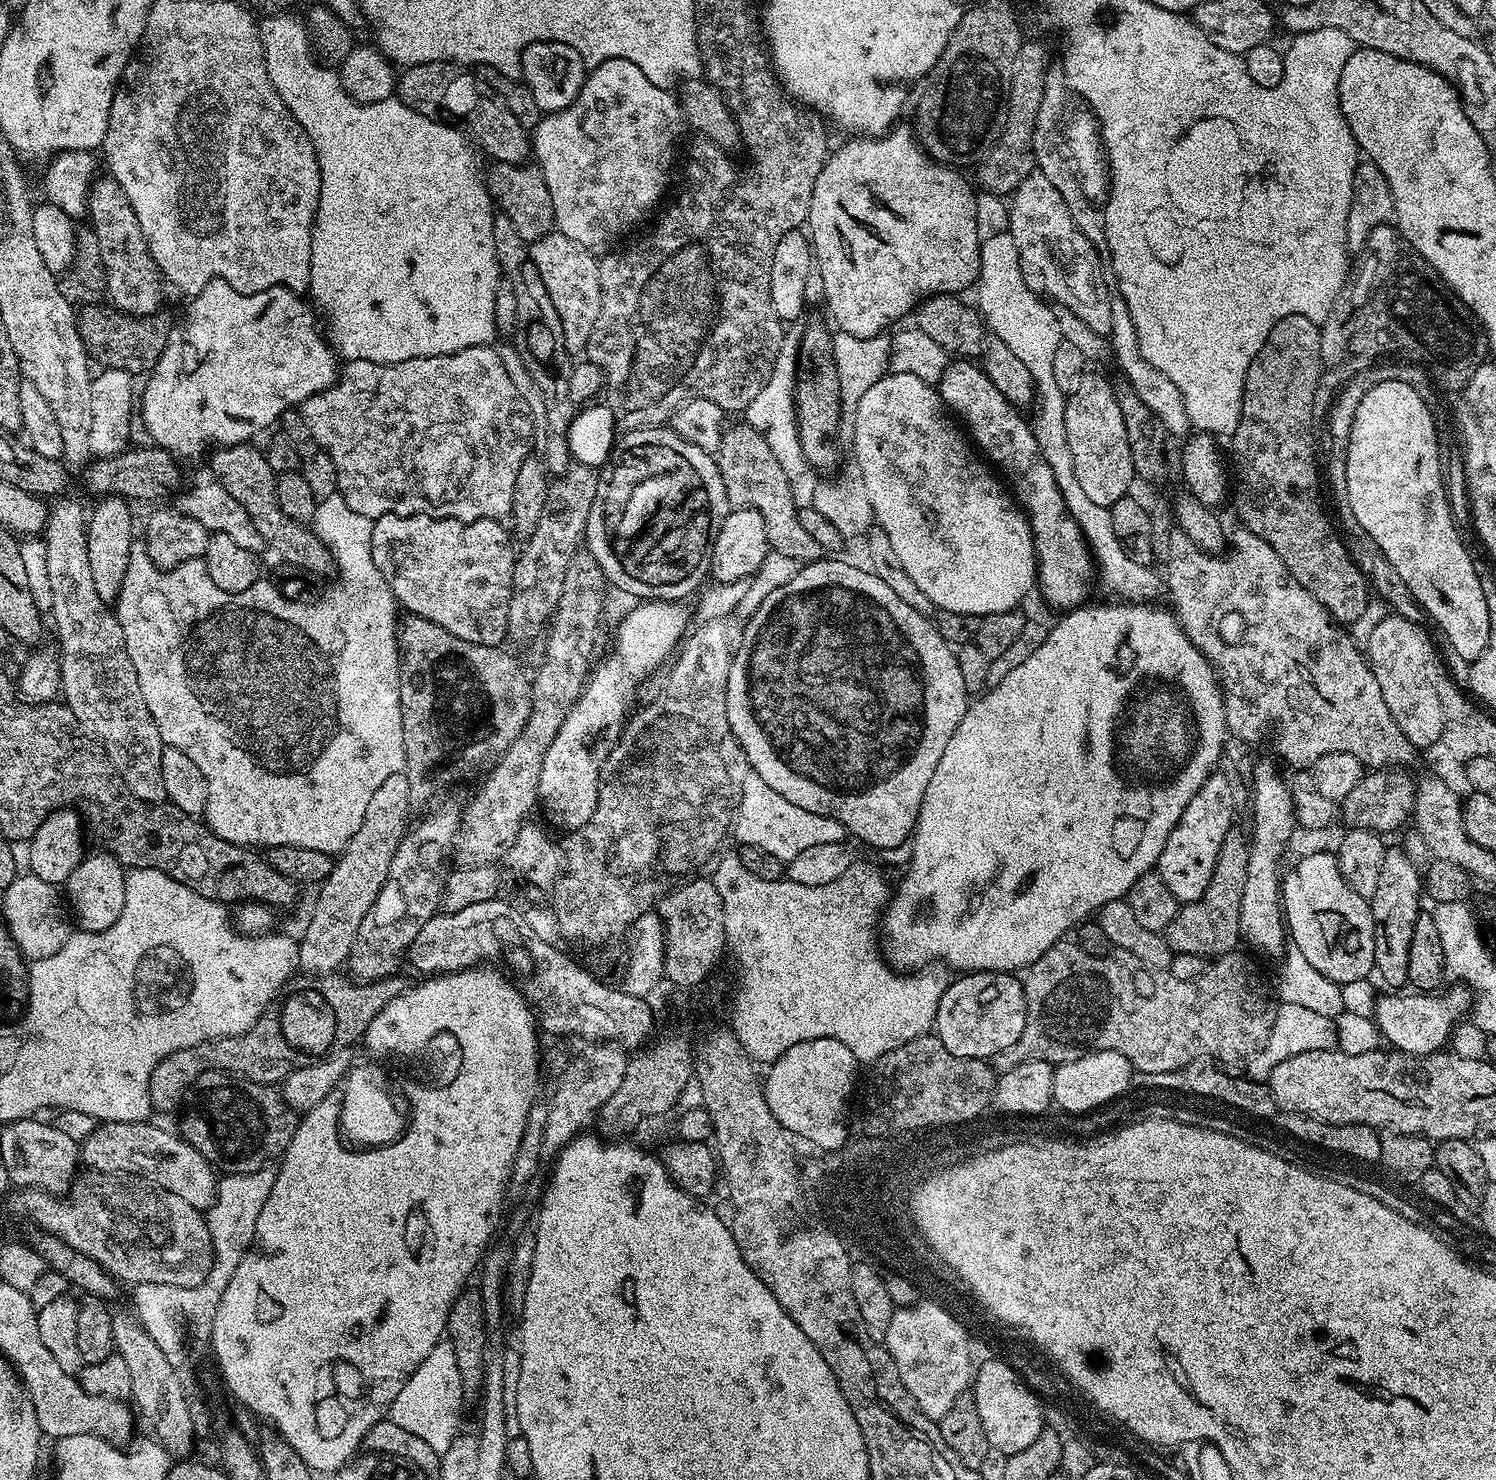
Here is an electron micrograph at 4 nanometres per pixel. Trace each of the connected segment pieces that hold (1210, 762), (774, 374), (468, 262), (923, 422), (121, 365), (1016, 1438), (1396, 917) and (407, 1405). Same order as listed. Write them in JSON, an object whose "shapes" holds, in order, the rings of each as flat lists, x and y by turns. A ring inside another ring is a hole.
{"shapes":[[[1148,602,1112,603,1116,604,1089,603,1087,606,1065,611,1061,615,1064,617,1056,625,1053,623,1049,627,1046,642,1042,642,1042,647,1031,658,1026,658,1026,662,1022,662,1022,666,1017,666,1013,672,1006,674,1006,678,1002,678,1002,682,998,686,988,688,983,695,969,703,962,722,958,722,958,730,954,730,950,742,946,742,946,750,942,750,942,762,938,762,938,770,934,770,934,778,930,778,930,786,926,786,918,824,921,829,928,829,925,830,924,836,916,834,911,837,912,865,909,866,904,881,901,882,897,890,895,887,891,893,888,907,882,917,882,952,893,968,897,970,924,970,937,962,943,962,949,969,955,970,957,968,955,971,960,974,970,972,1011,972,1016,974,1021,970,1026,970,1035,960,1042,958,1042,954,1046,954,1046,950,1050,950,1050,946,1054,946,1060,940,1065,939,1073,929,1085,923,1091,917,1088,916,1091,912,1092,915,1099,913,1100,908,1106,906,1106,902,1125,899,1128,891,1134,886,1134,882,1138,882,1138,878,1142,878,1147,872,1155,869,1158,858,1166,846,1166,838,1170,838,1170,830,1176,828,1186,806,1190,806,1190,798,1194,798,1197,790,1206,783,1213,772,1217,771,1218,765,1225,755,1225,753,1223,754,1224,736,1227,737,1229,731,1224,713,1224,693,1220,690,1220,681,1216,679,1216,673,1213,672,1208,659,1196,649,1194,642,1190,642,1190,638,1180,627,1180,621,1167,607,1165,607,1166,609,1152,608,1156,606],[932,828,952,828,952,836,939,836]],[[792,326,785,331,778,358,774,358,774,366,770,370,770,378,766,378,766,386,758,390,754,402,750,402,746,410,747,424,762,434,791,481,810,468,806,454,802,454,802,442,798,438,796,421,796,377,800,367,800,339,803,336,804,328,800,326]],[[285,14,282,16,266,16,259,21,260,37,262,38,262,46,264,47,264,57,266,58,266,74,270,74,270,82,274,86,274,90,282,98,282,102,290,110,290,114,298,122,298,126,302,126,302,130,306,130,306,134,310,138,310,142,314,146,314,154,318,158,318,170,322,178,322,186,320,187,320,197,318,198,318,210,316,211,316,221,312,224,312,265,310,266,310,282,307,291,312,292,311,299,314,301,315,307,322,313,323,319,326,321,326,339,332,346,332,351,336,353,341,361,365,360,366,362,378,362,379,364,397,364,398,362,406,362,410,358,422,358,423,356,449,356,455,352,461,352,467,348,474,346,488,346,493,343,492,339,498,336,496,319,494,318,494,294,498,290,498,282,502,279,500,263,494,254,494,222,497,213,494,211,494,201,492,195,488,192,488,186,482,172,476,168,464,168,464,144,466,145,466,136,459,127,453,126,448,122,439,120,431,120,422,114,418,114,414,110,407,108,398,98,383,100,382,102,374,102,373,104,358,104,354,98,350,98,350,94,346,94,346,90,340,81,340,73,335,67,321,64,316,58,316,53,312,50,312,38,308,35,308,26,303,19,300,20,293,14]],[[889,371,870,390,866,391,858,406,851,451,854,453,854,460,862,470,862,479,869,494,870,506,873,507,875,523,882,530,886,530,886,538,890,538,890,546,894,546,894,550,898,554,898,562,902,562,902,566,906,569,906,574,910,574,914,586,918,586,918,590,922,590,922,594,926,594,926,598,930,598,933,606,942,612,954,610,958,614,974,614,981,618,993,616,996,612,1011,612,1019,605,1016,603,1031,588,1033,591,1034,585,1037,583,1036,547,1032,541,1032,527,1028,524,1028,517,1018,507,1017,501,1009,495,1003,483,1000,485,988,473,989,465,977,455,973,445,969,443,965,433,957,427,954,420,954,425,952,425,951,419,953,420,953,417,946,414,944,401,940,399,940,393,933,385,927,384,922,378,914,378,914,374,898,374]],[[103,303,86,304,78,312,80,336,89,357,97,365,100,363,101,369,113,368,133,374,151,373,158,358,162,358,162,350,166,350,172,333,173,321,168,320,167,311,161,310,152,316,128,316,115,307,104,307]],[[988,1360,977,1367,974,1379,970,1384,974,1402,978,1406,978,1418,982,1418,982,1430,986,1430,988,1447,1002,1450,1008,1457,1018,1454,1018,1450,1026,1450,1044,1427,1044,1409,1041,1397,1026,1386,1015,1381,1012,1372,1008,1371,1007,1361]],[[1385,847,1382,858,1382,875,1372,899,1372,917,1376,923,1376,945,1374,946,1374,968,1389,984,1389,989,1400,990,1408,984,1410,970,1410,937,1414,935,1414,922,1420,916,1422,905,1422,872,1417,861,1404,853,1403,847]],[[441,1339,439,1344,426,1354,426,1358,410,1374,406,1386,394,1398,390,1409,390,1419,402,1430,410,1430,410,1434,418,1434,428,1442,437,1455,442,1455,449,1444,458,1435,460,1428,460,1404,465,1403,462,1378,458,1374,458,1358,454,1358,454,1346,448,1339]]]}

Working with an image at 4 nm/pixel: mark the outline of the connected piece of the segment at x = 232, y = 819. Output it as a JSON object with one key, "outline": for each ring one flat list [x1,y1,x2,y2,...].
{"outline":[[316,518,315,523,322,526,322,539,331,547,335,571,340,571,340,584,329,590,328,604,287,600,275,583,267,584,264,578,257,580,250,590,218,590,203,559,182,562,182,566,165,570,153,562,143,546,136,546,130,554,130,566,126,568,126,578,120,597,114,602,114,611,122,626,130,662,134,662,134,670,138,674,138,686,142,686,142,698,146,698,146,706,150,706,150,714,154,714,162,742,169,748,177,748,182,750,182,754,187,754,206,778,208,801,203,819,212,833,231,844,255,846,260,850,274,846,302,846,339,854,350,838,358,834,374,790,378,790,378,786,382,786,390,774,405,771,400,705,402,649,398,639,398,620,396,624,396,596,386,578,380,575,378,566,372,565,372,526,322,525,322,518]]}

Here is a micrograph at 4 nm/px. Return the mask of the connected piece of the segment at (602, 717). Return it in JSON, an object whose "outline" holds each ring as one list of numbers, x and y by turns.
{"outline":[[643,601,625,616,618,628,616,651,595,665,589,675,588,683,585,684,583,694,571,708,554,741,547,748,546,759,542,764,542,777,539,778,539,801,541,807,544,806,545,810,565,827,565,831,576,831,593,817,594,810,597,808,604,761,627,724,630,714,628,712,634,694,638,690,638,684,660,667,670,653,669,658,675,653,687,633,688,620,691,621,692,614,684,606,686,605,675,601]]}

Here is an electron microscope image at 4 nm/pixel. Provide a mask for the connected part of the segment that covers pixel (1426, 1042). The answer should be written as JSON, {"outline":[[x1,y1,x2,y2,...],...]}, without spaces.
{"outline":[[1452,986,1449,992,1441,991,1436,994,1411,994,1412,996,1400,996,1404,994,1384,994,1376,997,1376,1011,1374,1019,1380,1027,1380,1035,1385,1041,1388,1040,1397,1052,1408,1052,1412,1056,1429,1056,1431,1052,1441,1051,1451,1041,1452,1032,1457,1024,1461,1023,1471,1013,1472,991,1463,986]]}

